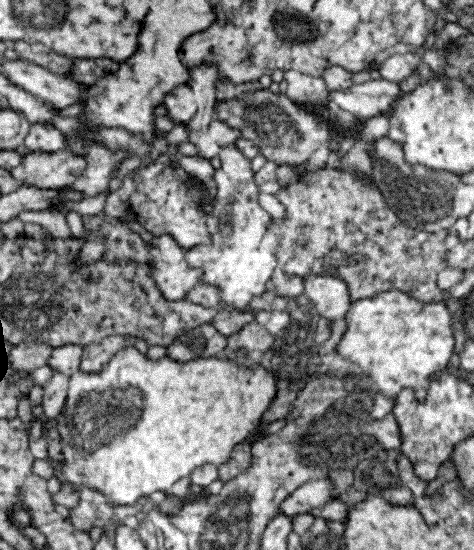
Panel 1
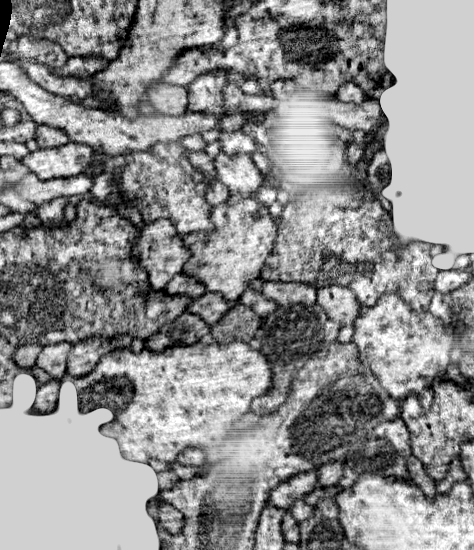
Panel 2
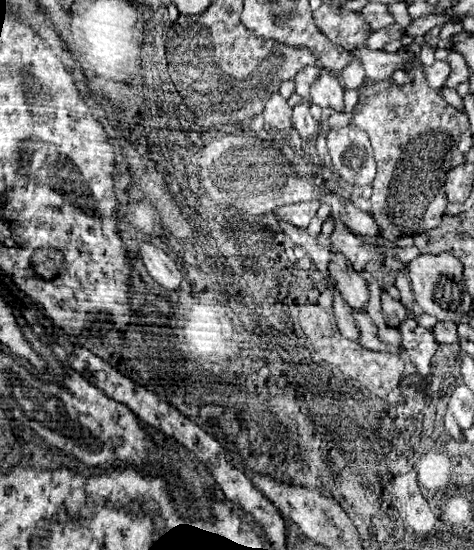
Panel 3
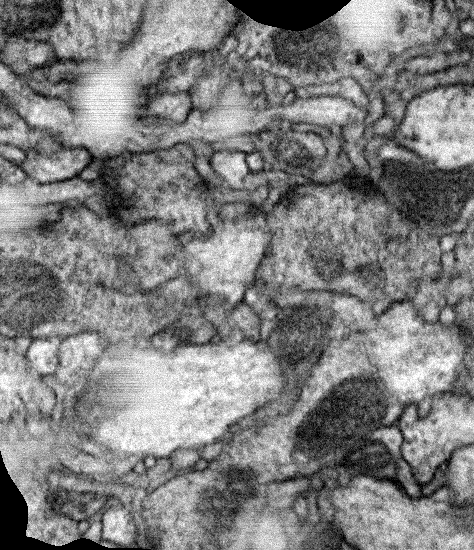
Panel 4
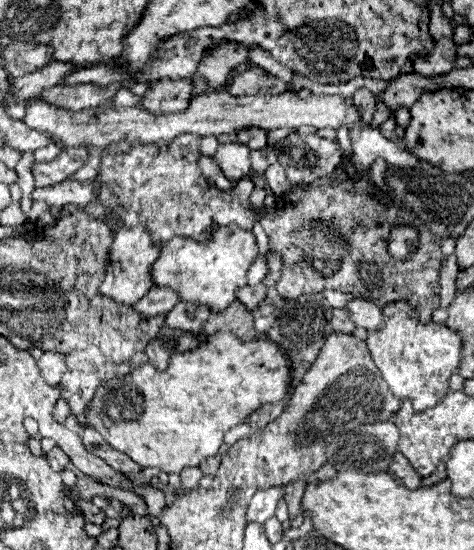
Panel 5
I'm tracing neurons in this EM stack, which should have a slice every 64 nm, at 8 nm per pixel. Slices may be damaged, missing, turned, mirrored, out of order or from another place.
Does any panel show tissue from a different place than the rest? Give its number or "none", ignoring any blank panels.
3

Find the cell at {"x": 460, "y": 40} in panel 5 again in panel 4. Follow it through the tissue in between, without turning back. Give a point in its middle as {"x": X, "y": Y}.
{"x": 471, "y": 28}

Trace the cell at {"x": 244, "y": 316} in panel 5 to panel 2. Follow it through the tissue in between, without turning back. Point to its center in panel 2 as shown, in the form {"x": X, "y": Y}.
{"x": 239, "y": 325}

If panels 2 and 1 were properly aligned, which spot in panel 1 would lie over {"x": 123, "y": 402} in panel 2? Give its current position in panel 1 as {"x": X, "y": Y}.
{"x": 137, "y": 415}

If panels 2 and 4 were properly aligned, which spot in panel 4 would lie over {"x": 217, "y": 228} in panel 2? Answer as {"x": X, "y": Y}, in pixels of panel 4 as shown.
{"x": 212, "y": 226}

